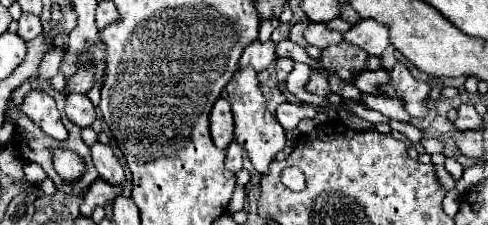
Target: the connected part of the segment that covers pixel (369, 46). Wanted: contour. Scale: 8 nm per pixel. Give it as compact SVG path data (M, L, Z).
M362 19L358 21L350 31L344 33L344 41L362 47L370 55L380 57L382 51L390 45L388 27L374 21L374 19Z

